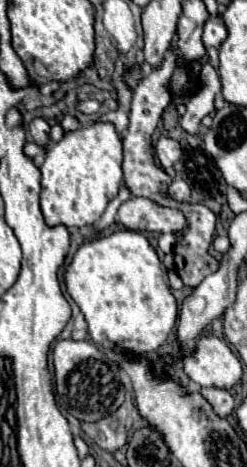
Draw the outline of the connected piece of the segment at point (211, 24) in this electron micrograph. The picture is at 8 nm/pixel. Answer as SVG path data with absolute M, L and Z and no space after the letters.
M209 18L205 22L205 28L203 28L203 44L207 48L219 46L225 38L227 38L227 28L225 28L223 20L221 18Z

